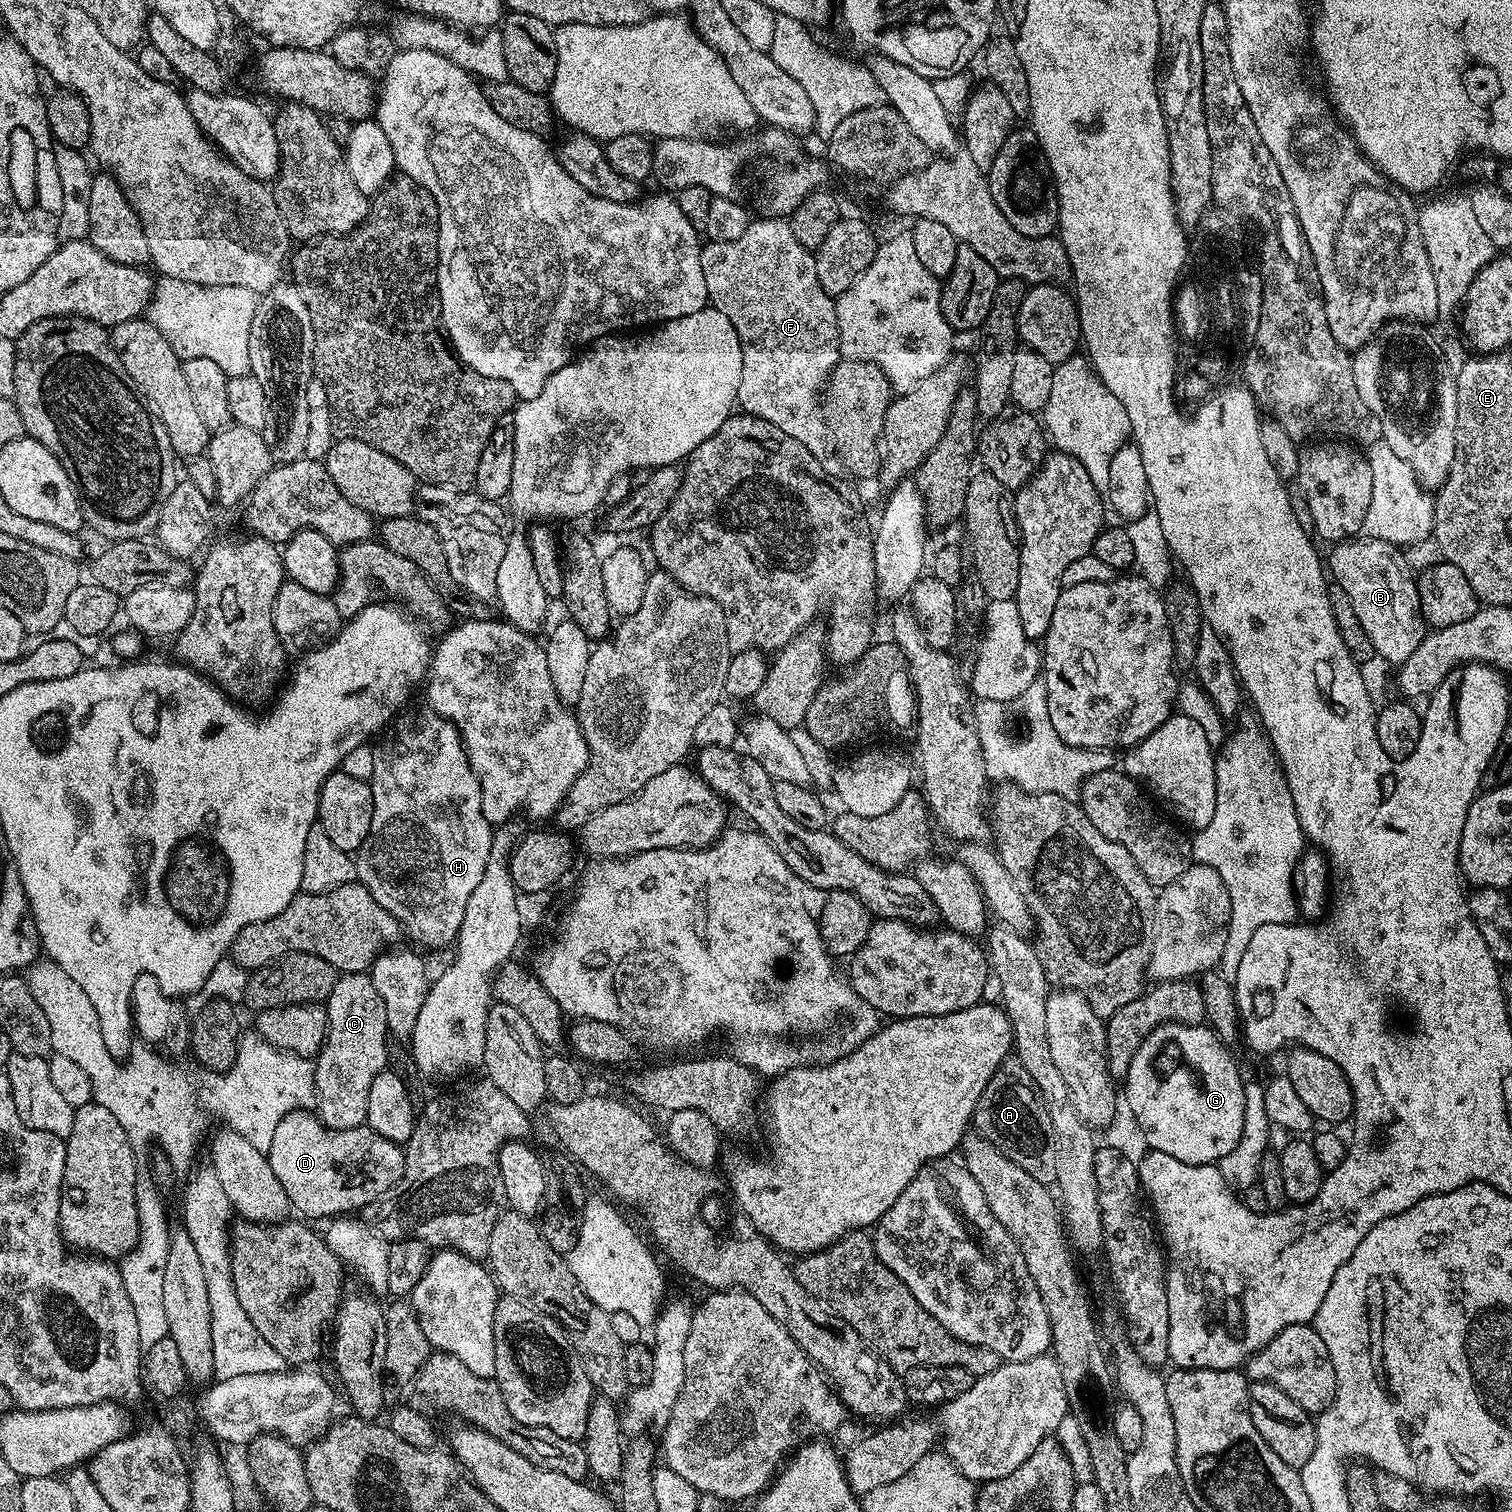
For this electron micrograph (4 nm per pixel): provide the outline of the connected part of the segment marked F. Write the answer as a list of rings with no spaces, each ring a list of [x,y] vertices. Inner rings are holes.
[[[784,218],[763,219],[753,219],[749,223],[746,234],[742,234],[742,238],[734,238],[734,242],[726,242],[725,244],[708,242],[701,247],[702,278],[706,278],[708,304],[722,314],[726,314],[726,318],[730,318],[741,344],[744,345],[742,350],[742,378],[738,382],[738,394],[736,395],[739,411],[750,416],[757,416],[774,426],[778,426],[778,430],[782,430],[785,434],[790,434],[790,438],[802,442],[802,446],[806,446],[806,450],[810,450],[810,454],[814,454],[818,458],[825,458],[824,456],[833,455],[834,448],[830,443],[830,429],[824,423],[821,400],[822,389],[828,383],[828,377],[832,375],[832,371],[835,370],[836,365],[842,359],[836,302],[833,297],[826,294],[826,290],[822,290],[816,273],[816,257],[806,246],[802,246],[802,242],[798,242],[798,238],[794,238],[794,230],[790,230],[788,220]]]

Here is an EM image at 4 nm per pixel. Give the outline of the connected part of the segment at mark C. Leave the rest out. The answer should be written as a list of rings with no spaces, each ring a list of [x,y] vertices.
[[[345,972],[337,975],[326,1007],[328,1037],[314,1057],[315,1111],[327,1128],[350,1130],[361,1127],[367,1121],[366,1102],[370,1102],[370,1086],[374,1086],[376,1075],[389,1067],[390,1033],[386,1006],[368,972]]]

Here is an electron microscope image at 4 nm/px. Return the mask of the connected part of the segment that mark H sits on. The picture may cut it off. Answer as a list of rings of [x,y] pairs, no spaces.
[[[423,706],[417,712],[404,710],[395,717],[391,725],[390,733],[392,737],[385,742],[376,752],[374,762],[374,774],[371,778],[372,797],[374,798],[374,818],[370,822],[370,834],[362,842],[359,852],[355,853],[356,880],[366,885],[370,894],[374,894],[374,902],[382,906],[398,921],[405,933],[408,932],[420,944],[425,944],[428,948],[444,948],[455,941],[459,934],[459,927],[462,926],[462,918],[466,912],[466,904],[470,899],[470,894],[478,887],[483,874],[486,871],[486,862],[490,858],[490,846],[492,845],[493,825],[488,823],[482,810],[482,790],[478,778],[472,773],[472,767],[468,761],[468,752],[464,748],[464,740],[460,737],[460,731],[452,721],[433,712],[431,707]]]

